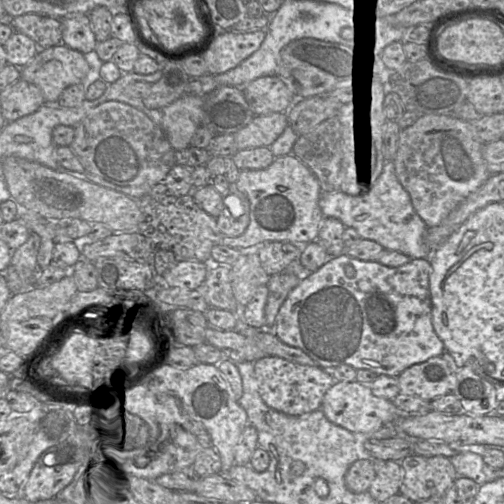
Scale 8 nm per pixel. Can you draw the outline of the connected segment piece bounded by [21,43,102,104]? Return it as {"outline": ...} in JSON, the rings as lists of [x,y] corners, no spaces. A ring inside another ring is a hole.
{"outline":[[[61,43],[48,48],[39,49],[37,54],[28,62],[28,64],[21,68],[21,79],[36,85],[42,91],[46,104],[57,104],[60,95],[68,86],[84,82],[86,92],[87,83],[101,79],[101,62],[101,60],[93,58],[93,55],[85,56],[83,53]]]}

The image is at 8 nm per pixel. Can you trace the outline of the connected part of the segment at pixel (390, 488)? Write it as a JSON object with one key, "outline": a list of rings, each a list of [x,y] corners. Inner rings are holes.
{"outline":[[[374,460],[375,478],[369,487],[369,494],[378,502],[384,503],[399,493],[403,479],[400,462],[393,460]]]}

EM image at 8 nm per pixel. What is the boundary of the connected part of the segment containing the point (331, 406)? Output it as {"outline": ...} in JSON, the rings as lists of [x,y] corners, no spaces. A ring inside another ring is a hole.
{"outline":[[[336,382],[326,392],[321,411],[333,424],[360,437],[367,437],[382,426],[394,423],[400,418],[400,410],[392,401],[377,397],[369,385],[354,382]]]}

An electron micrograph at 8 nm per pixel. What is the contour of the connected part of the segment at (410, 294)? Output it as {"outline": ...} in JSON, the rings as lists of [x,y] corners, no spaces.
{"outline":[[[342,254],[304,277],[290,292],[276,316],[273,333],[285,344],[303,350],[317,366],[348,365],[377,375],[397,377],[408,367],[441,356],[446,350],[433,321],[430,261],[413,259],[399,267],[362,261]]]}

